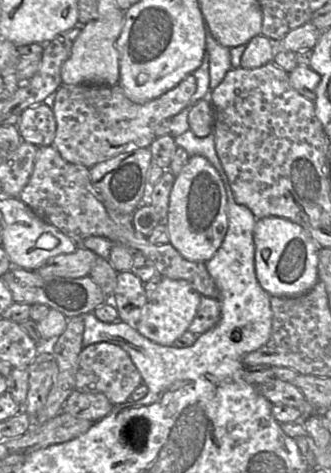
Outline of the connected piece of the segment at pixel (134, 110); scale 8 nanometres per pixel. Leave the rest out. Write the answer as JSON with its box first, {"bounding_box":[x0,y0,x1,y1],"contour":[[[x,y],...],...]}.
{"bounding_box":[49,75,196,168],"contour":[[[187,75],[163,95],[139,104],[131,101],[119,84],[62,84],[49,100],[56,120],[55,137],[51,145],[64,160],[88,168],[122,152],[149,147],[157,138],[155,129],[158,125],[191,106],[196,87],[194,76]]]}

